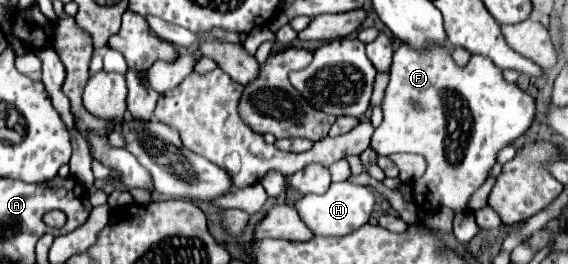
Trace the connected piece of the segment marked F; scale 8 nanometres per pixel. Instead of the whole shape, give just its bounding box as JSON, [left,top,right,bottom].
[372,43,536,213]

